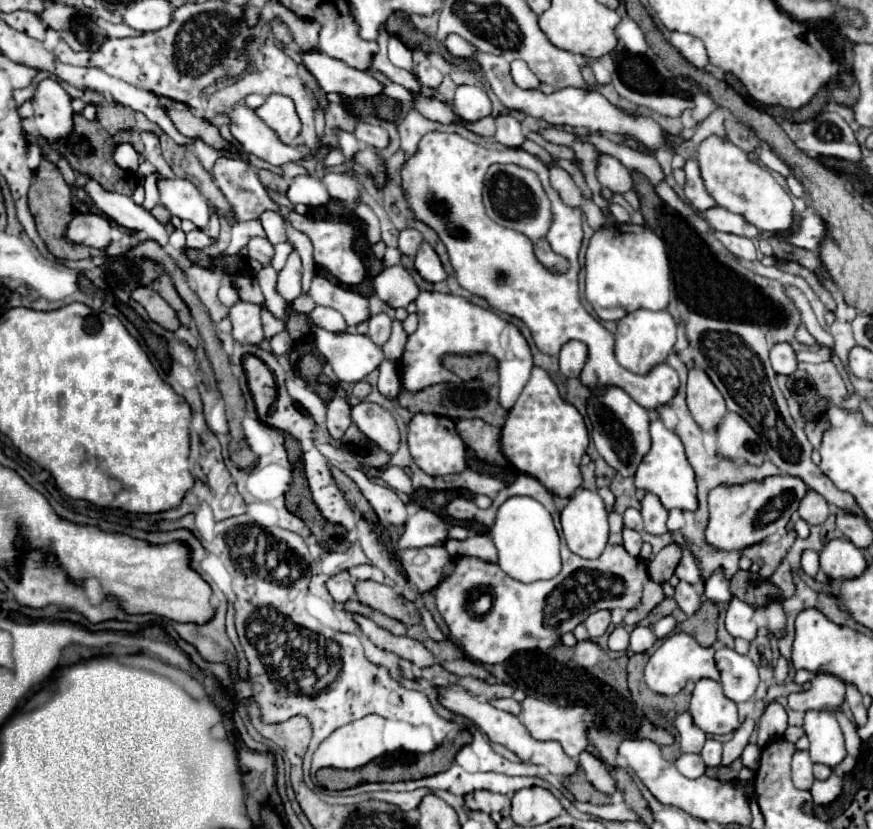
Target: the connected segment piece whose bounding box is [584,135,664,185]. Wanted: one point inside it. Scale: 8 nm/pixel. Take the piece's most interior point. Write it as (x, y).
(633, 161)

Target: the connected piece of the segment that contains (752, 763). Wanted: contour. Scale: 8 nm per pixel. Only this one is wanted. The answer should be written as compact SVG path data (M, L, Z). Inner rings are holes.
M748 745L742 753L744 767L748 767L750 771L756 771L760 767L760 753L762 753L762 749L758 745Z

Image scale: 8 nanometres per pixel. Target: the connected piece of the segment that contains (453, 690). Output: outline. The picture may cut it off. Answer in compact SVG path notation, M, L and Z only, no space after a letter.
M444 685L444 687L438 687L438 701L440 701L440 705L446 707L448 711L470 719L492 743L500 743L500 745L508 747L508 749L514 751L522 761L534 763L534 765L544 765L552 775L558 775L558 777L566 777L566 775L572 775L572 773L576 771L576 761L564 753L564 749L560 747L560 743L556 743L556 741L536 741L536 739L528 733L528 729L524 729L524 725L520 723L520 719L518 719L516 715L492 707L488 701L482 701L482 699L474 697L474 695L468 693L466 689L462 689L462 687L458 687L458 685Z

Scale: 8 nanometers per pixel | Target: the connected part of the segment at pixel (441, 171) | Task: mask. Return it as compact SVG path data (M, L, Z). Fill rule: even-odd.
M434 131L424 135L418 153L406 159L402 169L402 181L406 189L406 199L416 219L432 227L446 245L458 283L472 295L486 299L494 309L520 317L532 331L532 339L542 353L558 355L562 345L570 339L582 341L588 345L588 361L580 375L582 385L592 391L604 391L606 387L616 385L624 389L638 405L650 411L664 407L672 401L680 385L678 373L666 363L656 365L656 369L652 369L648 377L634 375L620 367L612 353L614 335L582 307L578 299L578 251L584 237L582 211L576 207L568 207L560 199L558 191L552 189L548 181L548 167L538 157L530 155L524 149L492 151L460 137L458 133ZM492 163L514 163L538 173L554 211L554 223L548 231L550 247L570 259L570 269L564 275L554 275L544 269L544 265L534 255L532 241L528 241L528 237L516 233L514 229L496 225L484 213L480 195L484 185L484 173Z

